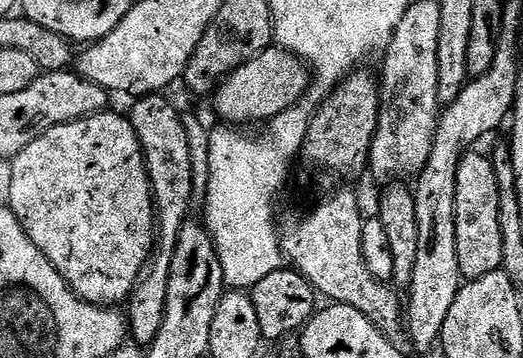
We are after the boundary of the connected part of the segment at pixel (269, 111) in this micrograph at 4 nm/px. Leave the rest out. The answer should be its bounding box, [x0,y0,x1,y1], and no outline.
[212,48,308,124]

